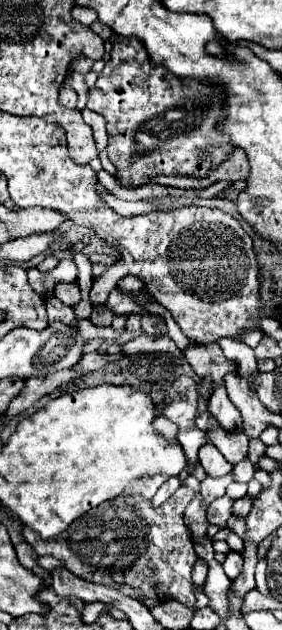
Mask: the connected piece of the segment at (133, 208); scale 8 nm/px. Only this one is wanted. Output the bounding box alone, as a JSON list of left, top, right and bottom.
[100,192,154,217]

